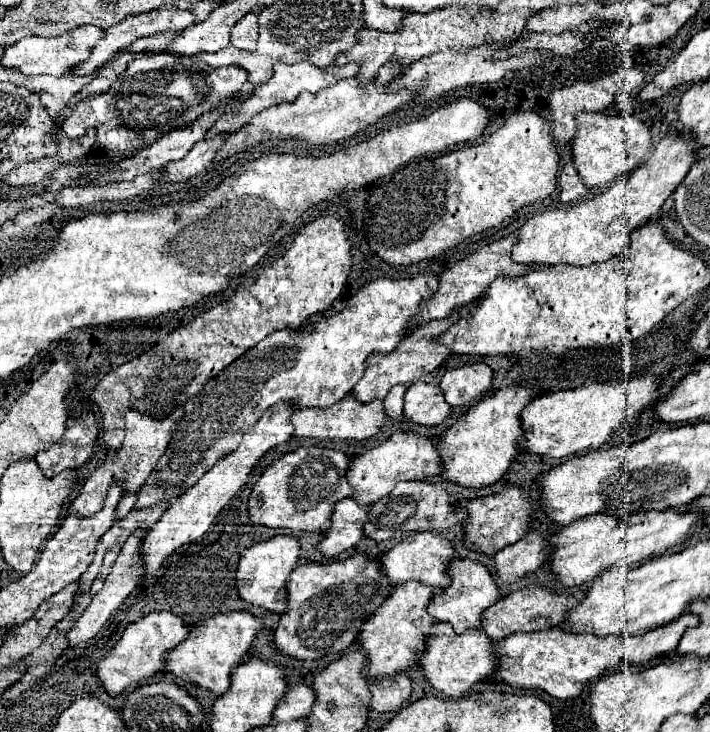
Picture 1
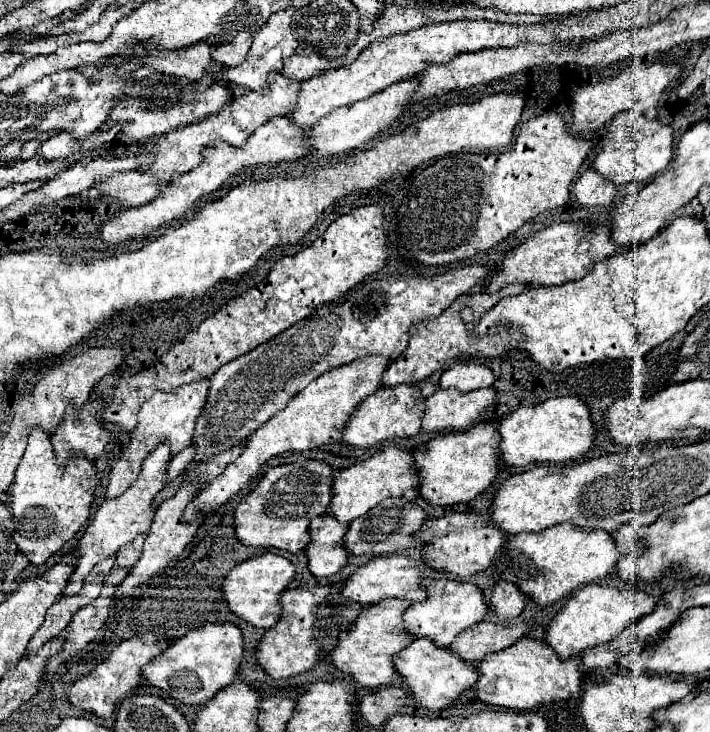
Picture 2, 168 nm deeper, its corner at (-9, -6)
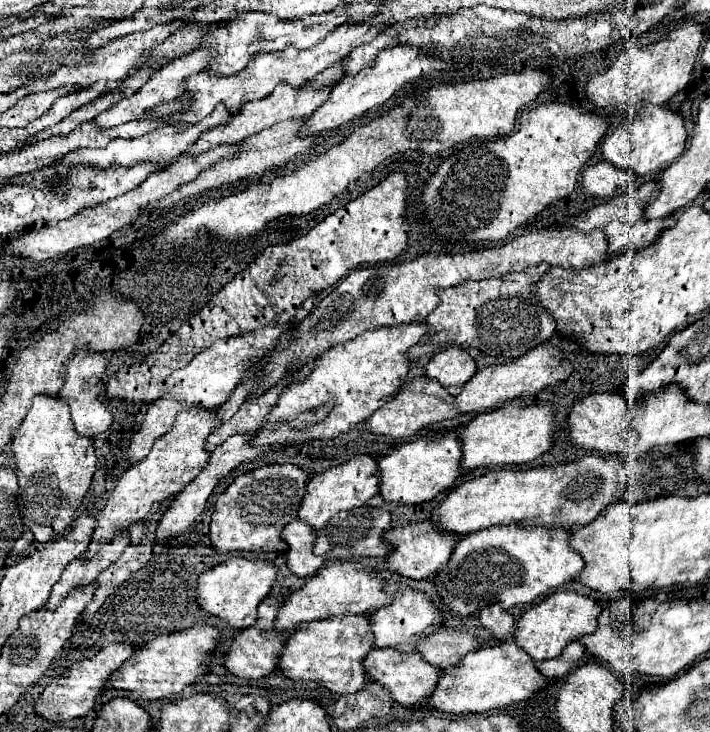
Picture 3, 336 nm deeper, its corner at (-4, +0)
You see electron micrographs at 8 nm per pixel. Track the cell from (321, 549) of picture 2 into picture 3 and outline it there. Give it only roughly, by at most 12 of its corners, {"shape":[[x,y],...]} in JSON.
{"shape":[[298,519],[282,529],[286,565],[310,577],[324,565],[312,553],[316,531]]}

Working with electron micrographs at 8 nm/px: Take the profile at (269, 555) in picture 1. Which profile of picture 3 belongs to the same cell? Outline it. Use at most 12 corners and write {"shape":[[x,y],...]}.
{"shape":[[232,557],[198,577],[206,613],[246,629],[270,593],[272,563]]}

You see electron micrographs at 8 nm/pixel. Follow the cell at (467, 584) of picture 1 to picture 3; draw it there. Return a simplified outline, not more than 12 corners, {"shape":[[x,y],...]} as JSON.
{"shape":[[384,591],[392,603],[370,613],[374,647],[406,653],[442,623],[422,591]]}

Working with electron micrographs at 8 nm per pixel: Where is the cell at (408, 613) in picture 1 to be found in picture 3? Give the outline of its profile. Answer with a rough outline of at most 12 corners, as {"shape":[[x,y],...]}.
{"shape":[[368,615],[304,623],[278,671],[348,695],[366,683]]}

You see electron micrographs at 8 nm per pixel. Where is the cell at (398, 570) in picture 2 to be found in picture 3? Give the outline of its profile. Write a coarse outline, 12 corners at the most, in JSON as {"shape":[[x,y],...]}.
{"shape":[[354,561],[328,563],[288,593],[276,631],[390,603]]}

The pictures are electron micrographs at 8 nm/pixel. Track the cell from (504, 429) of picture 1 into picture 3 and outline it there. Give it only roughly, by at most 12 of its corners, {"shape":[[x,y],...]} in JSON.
{"shape":[[456,433],[378,459],[388,503],[434,499],[462,475]]}

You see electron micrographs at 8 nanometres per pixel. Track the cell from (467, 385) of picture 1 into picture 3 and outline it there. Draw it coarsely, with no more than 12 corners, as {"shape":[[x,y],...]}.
{"shape":[[462,347],[436,353],[426,379],[464,385],[476,363]]}

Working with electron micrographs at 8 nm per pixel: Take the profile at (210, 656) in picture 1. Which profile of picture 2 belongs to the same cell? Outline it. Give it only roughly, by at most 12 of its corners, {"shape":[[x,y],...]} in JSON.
{"shape":[[209,623],[175,639],[143,677],[205,705],[235,681],[243,633]]}

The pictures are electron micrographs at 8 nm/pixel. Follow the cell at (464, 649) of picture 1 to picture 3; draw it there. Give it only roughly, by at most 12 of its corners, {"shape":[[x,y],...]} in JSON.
{"shape":[[372,649],[364,671],[402,707],[436,689],[438,667],[420,655]]}

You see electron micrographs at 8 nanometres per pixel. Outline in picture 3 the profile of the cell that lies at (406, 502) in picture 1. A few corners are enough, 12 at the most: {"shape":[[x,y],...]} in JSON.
{"shape":[[340,511],[316,533],[326,561],[384,557],[390,513]]}

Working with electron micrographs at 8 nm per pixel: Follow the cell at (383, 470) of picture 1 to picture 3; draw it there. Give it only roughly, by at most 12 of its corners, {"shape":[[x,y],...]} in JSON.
{"shape":[[354,457],[308,481],[298,519],[322,529],[378,495],[376,461]]}

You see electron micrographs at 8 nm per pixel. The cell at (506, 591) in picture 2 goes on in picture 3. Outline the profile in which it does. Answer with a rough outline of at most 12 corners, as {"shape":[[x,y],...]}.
{"shape":[[500,605],[478,615],[480,625],[496,639],[514,633],[514,617]]}

